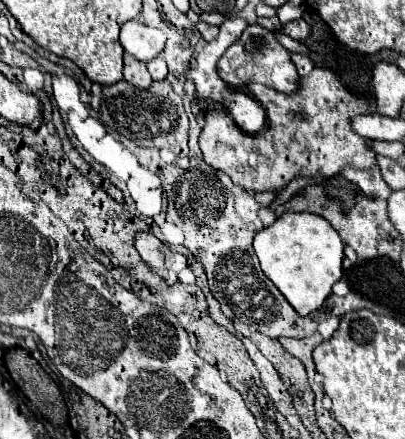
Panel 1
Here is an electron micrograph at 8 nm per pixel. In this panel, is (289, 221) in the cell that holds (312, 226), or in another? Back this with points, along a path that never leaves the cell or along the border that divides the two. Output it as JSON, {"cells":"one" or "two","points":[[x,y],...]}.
{"cells":"one","points":[[294,216]]}

